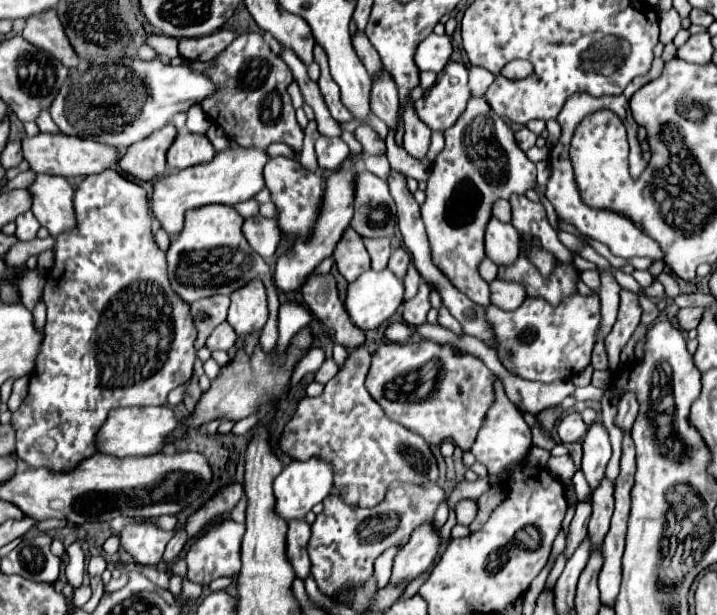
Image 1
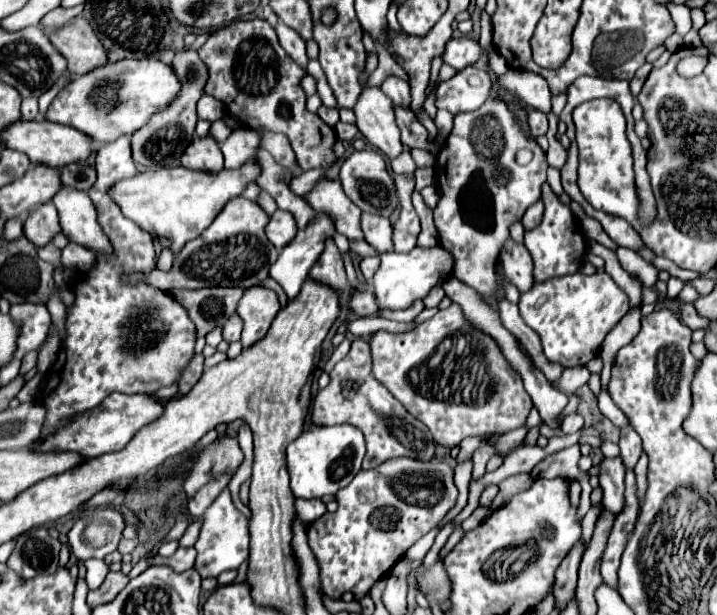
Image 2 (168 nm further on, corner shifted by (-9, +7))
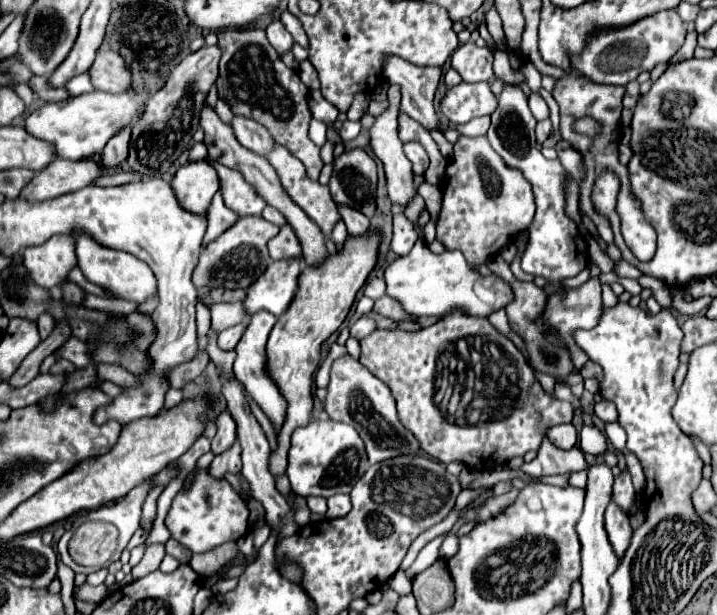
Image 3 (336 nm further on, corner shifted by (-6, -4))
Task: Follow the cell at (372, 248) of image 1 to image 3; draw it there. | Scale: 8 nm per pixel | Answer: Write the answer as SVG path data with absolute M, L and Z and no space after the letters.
M339 206L339 212L343 216L343 222L347 226L347 232L351 236L365 236L371 228L371 222L367 216L363 216L361 212L357 212L355 208L347 208L347 206Z

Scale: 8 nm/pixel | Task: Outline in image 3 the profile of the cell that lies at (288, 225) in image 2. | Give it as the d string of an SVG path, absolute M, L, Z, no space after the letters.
M289 224L281 226L279 234L269 240L269 254L273 260L283 260L283 258L295 258L301 254L299 240Z

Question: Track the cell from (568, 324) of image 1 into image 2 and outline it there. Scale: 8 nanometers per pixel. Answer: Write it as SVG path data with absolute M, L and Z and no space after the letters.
M596 271L594 275L574 273L552 277L520 295L522 319L540 335L546 357L564 367L582 367L594 359L604 337L626 315L628 307L630 299L618 285L614 285L606 271Z

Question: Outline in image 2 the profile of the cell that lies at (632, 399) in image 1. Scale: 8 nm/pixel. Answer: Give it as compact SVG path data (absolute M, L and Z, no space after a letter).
M632 425L624 427L622 433L620 433L620 457L622 457L622 463L626 469L634 469L638 457L642 455L642 443L640 443L640 437L634 433Z

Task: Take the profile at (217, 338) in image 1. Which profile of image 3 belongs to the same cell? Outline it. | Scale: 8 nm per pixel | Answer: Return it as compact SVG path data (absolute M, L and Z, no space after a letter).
M243 320L243 322L239 322L237 326L231 326L231 328L227 328L225 332L221 332L221 334L219 334L219 340L217 340L219 348L223 348L223 350L233 350L233 348L237 346L237 342L241 340L245 326L247 326L247 320Z

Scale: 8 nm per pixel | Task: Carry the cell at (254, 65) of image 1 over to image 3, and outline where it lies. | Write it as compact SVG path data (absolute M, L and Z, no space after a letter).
M243 28L243 30L219 30L217 46L223 56L219 60L219 78L217 90L219 98L225 100L233 114L247 116L259 124L263 124L273 140L285 146L295 158L299 158L311 180L317 180L323 168L323 160L319 156L319 146L309 138L309 122L311 112L307 106L309 88L301 82L299 74L289 70L275 48L269 44L265 30L261 28Z

